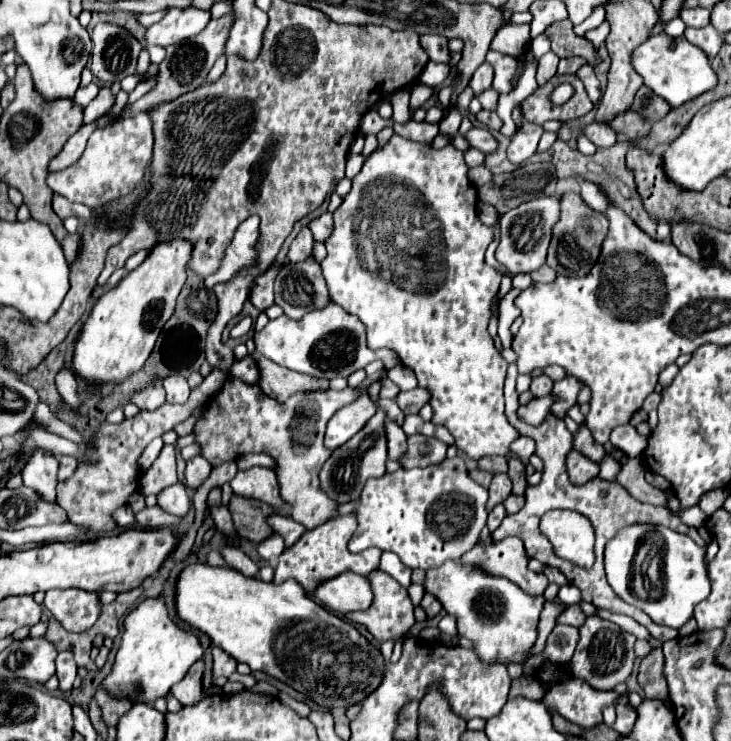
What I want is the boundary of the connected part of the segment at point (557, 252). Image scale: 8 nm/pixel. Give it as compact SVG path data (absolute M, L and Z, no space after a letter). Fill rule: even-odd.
M565 192L561 196L561 216L559 222L553 226L551 244L547 252L547 266L551 266L559 276L585 276L599 258L599 248L605 240L605 232L609 222L603 214L585 206L579 194Z

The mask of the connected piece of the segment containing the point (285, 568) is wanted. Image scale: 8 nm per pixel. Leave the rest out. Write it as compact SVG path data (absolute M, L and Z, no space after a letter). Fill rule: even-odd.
M353 512L353 514L339 516L337 520L329 520L329 522L321 524L321 526L317 526L317 528L305 532L291 548L287 548L287 550L279 556L279 564L277 564L277 568L275 568L273 584L281 584L281 582L285 582L287 578L295 578L309 594L313 594L319 584L323 584L325 580L331 580L331 578L339 576L341 572L351 570L351 572L355 572L355 574L367 576L369 572L377 570L381 550L369 548L369 550L359 552L359 554L351 554L351 552L347 550L347 542L349 542L349 538L353 536L355 526L357 526L357 518L355 518L355 512Z

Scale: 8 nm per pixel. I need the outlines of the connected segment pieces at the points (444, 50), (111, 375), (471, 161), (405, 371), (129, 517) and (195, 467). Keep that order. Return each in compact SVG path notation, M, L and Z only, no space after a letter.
M421 34L419 42L423 46L423 50L427 52L429 60L433 62L449 62L449 48L447 48L447 38L443 36L433 36L433 34Z
M167 240L161 244L155 244L149 252L143 264L139 264L135 270L131 270L115 288L107 290L93 306L89 318L83 324L83 330L79 334L79 340L75 342L75 356L73 356L73 370L77 376L85 378L87 382L99 382L101 386L119 384L133 372L141 370L141 366L147 362L149 352L153 350L153 344L163 328L163 324L173 316L175 300L187 280L187 264L191 258L193 244L189 240Z
M471 148L466 153L464 153L464 159L469 168L484 165L485 154L481 151Z
M397 364L395 368L391 368L387 372L387 378L393 380L401 390L413 390L413 388L417 388L415 374L407 366L403 366L403 364Z
M121 506L119 510L113 512L113 522L119 526L119 528L131 528L135 524L135 518L133 518L133 512L129 506Z
M201 456L191 458L191 460L187 461L187 470L185 470L187 486L193 488L193 490L199 488L207 480L209 472L211 472L211 464L205 458L201 458Z

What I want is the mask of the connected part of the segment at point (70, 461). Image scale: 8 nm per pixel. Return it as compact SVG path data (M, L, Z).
M59 456L59 474L57 474L59 482L71 478L71 474L75 470L77 470L77 460L75 458L71 458L71 456Z

